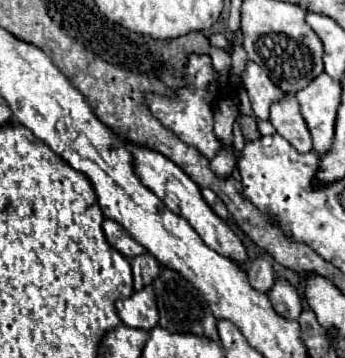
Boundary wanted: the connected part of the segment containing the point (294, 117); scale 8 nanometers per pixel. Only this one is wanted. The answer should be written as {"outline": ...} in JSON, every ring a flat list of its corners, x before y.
{"outline":[[288,93,282,101,274,103,274,107,270,109,270,123,274,125,278,135,282,135,298,153,310,153,314,149,312,135,306,121,302,119,294,95]]}

